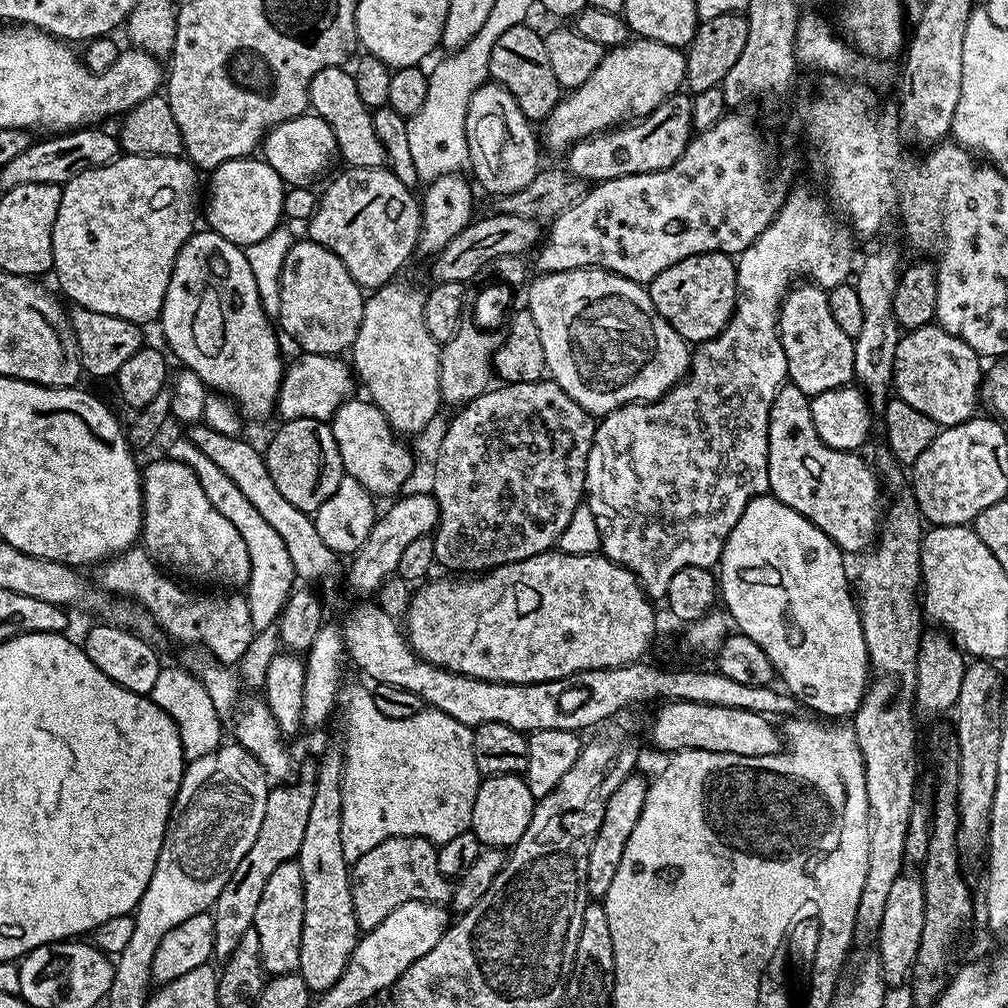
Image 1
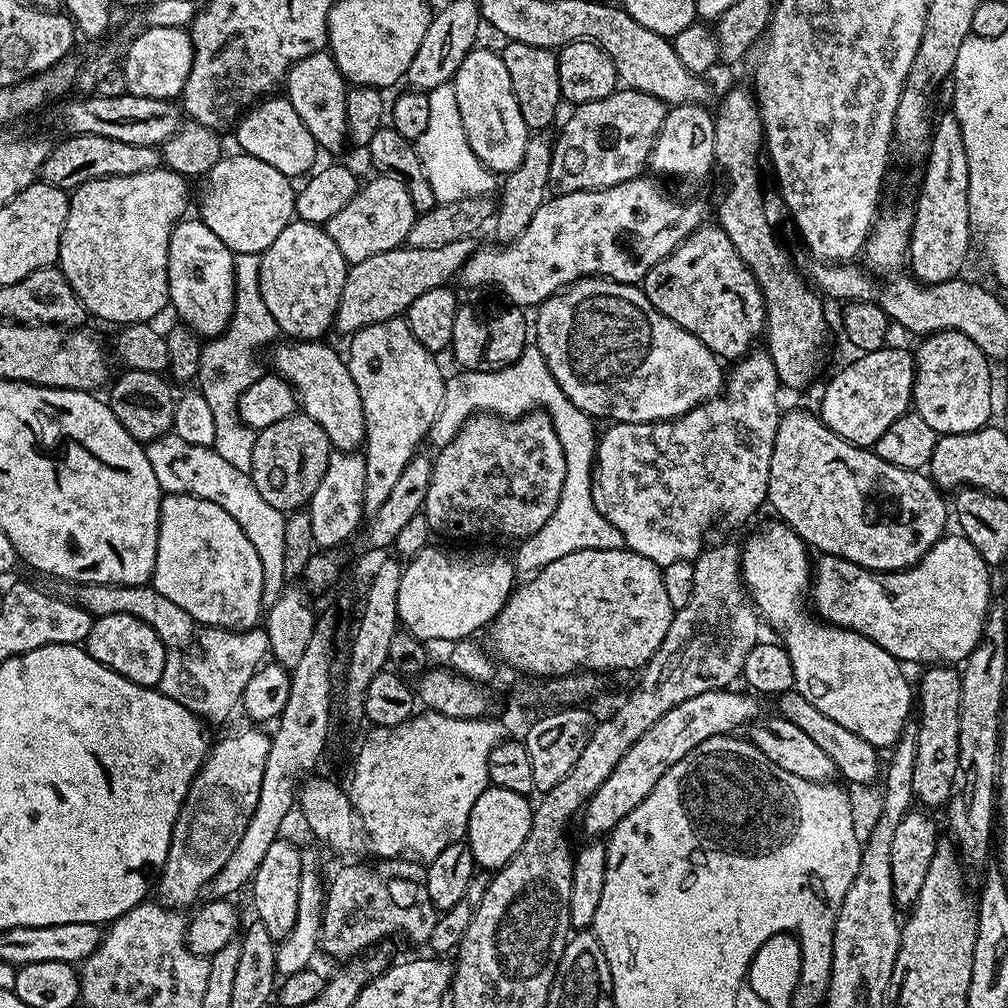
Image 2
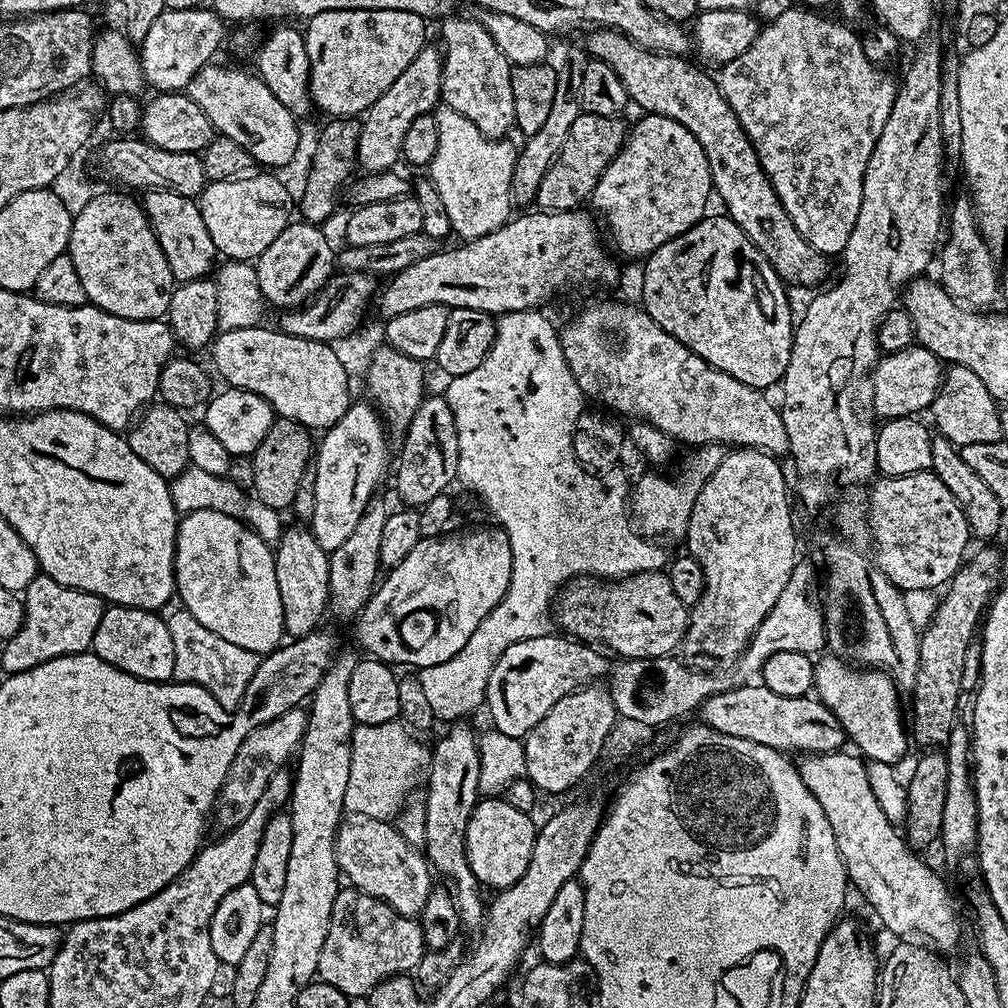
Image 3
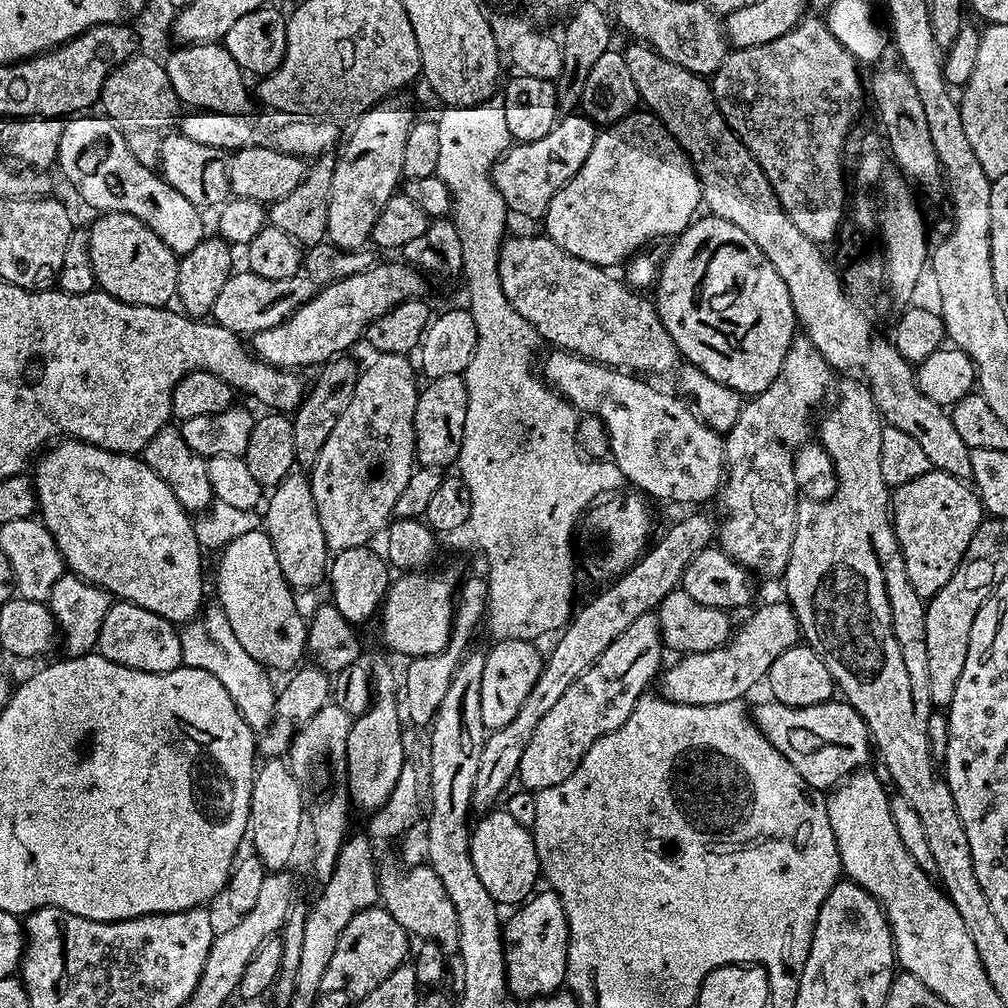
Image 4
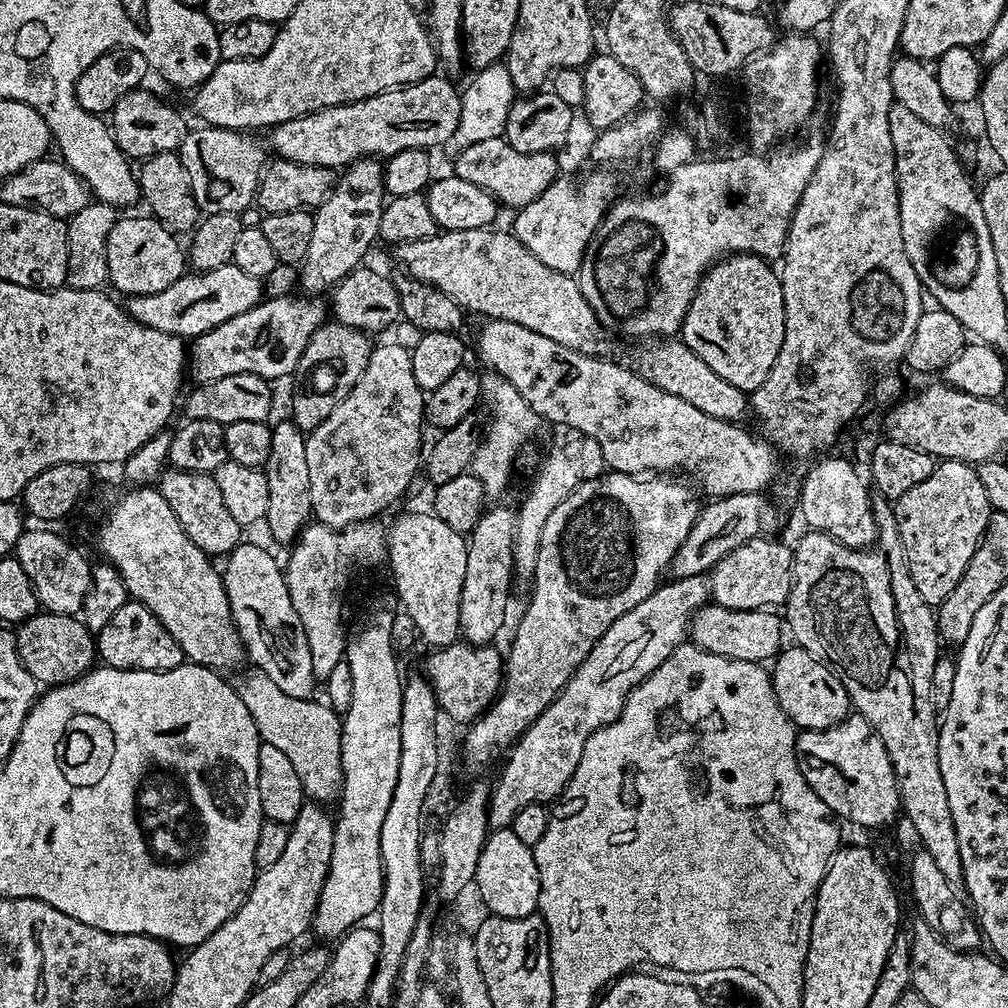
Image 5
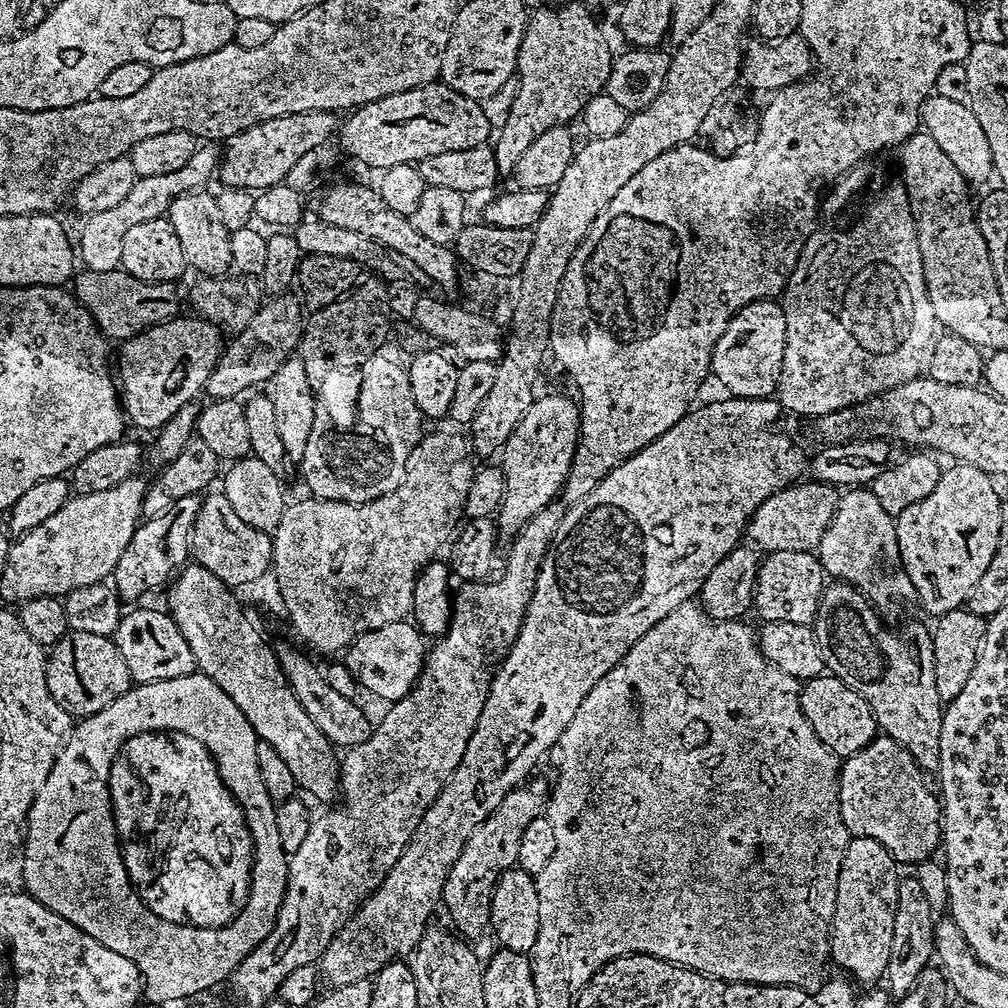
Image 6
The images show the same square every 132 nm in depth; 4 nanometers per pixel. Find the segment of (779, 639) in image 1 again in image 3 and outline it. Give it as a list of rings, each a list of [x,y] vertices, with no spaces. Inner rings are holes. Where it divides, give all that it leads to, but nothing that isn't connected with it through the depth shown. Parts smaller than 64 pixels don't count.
[[[825,655],[825,660],[817,659],[813,667],[814,680],[812,686],[815,695],[838,718],[838,722],[844,727],[844,735],[849,741],[857,744],[859,755],[874,762],[886,762],[899,765],[899,760],[908,752],[910,736],[906,731],[906,716],[900,713],[900,697],[895,679],[884,670],[861,670],[853,666],[849,661],[840,659],[839,656]]]

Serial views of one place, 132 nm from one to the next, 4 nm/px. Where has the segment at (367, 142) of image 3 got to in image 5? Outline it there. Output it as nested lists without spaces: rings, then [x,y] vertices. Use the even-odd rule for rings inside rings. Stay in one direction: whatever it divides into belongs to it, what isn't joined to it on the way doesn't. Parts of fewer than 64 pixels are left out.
[[[365,158],[343,169],[342,175],[332,186],[332,193],[314,212],[314,235],[310,237],[310,250],[306,250],[306,258],[298,272],[298,284],[305,293],[327,293],[344,276],[349,276],[355,268],[365,263],[364,255],[371,250],[372,243],[377,243],[385,203],[384,164],[379,159]]]

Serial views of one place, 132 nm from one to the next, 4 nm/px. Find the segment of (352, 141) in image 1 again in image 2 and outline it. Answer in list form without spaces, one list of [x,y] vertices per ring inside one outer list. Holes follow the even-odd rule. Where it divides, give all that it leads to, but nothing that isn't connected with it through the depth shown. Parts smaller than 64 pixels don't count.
[[[331,51],[315,52],[302,58],[288,72],[286,81],[286,98],[290,106],[302,118],[302,126],[310,130],[317,149],[328,152],[340,152],[344,144],[349,143],[348,127],[346,126],[346,98],[349,85],[338,70],[336,60]]]

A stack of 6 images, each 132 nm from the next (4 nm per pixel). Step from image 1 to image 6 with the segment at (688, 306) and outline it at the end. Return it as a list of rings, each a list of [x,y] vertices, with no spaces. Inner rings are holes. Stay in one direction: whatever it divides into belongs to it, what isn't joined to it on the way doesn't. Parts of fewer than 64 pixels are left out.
[[[775,299],[755,300],[733,316],[726,330],[718,338],[712,351],[711,375],[725,388],[725,393],[746,400],[763,400],[776,392],[782,370],[782,354],[786,346],[786,318],[783,307]]]

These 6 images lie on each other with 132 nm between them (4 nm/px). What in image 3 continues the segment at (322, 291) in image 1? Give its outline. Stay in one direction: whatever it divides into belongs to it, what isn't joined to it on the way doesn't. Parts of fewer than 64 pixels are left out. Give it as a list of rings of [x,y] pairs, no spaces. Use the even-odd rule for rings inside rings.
[[[307,222],[299,223],[288,223],[278,238],[254,260],[260,293],[269,305],[274,304],[279,310],[309,303],[334,274],[334,248],[332,252],[331,242],[324,237],[325,229]]]

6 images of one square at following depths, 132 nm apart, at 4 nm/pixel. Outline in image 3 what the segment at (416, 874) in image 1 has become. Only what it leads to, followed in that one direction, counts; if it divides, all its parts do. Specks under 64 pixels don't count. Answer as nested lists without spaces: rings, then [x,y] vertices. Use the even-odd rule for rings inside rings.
[[[351,886],[341,887],[334,898],[326,942],[318,954],[319,979],[338,986],[350,998],[367,997],[384,980],[411,973],[424,957],[424,935],[419,919],[398,914],[386,902]]]

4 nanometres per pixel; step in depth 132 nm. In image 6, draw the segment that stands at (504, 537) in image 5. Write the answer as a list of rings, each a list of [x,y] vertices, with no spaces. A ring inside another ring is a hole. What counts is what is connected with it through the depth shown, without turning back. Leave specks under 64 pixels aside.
[[[541,395],[526,410],[522,422],[514,426],[502,449],[502,467],[506,478],[506,494],[494,521],[499,535],[511,538],[548,504],[561,495],[572,469],[576,445],[580,442],[580,405],[575,399]]]

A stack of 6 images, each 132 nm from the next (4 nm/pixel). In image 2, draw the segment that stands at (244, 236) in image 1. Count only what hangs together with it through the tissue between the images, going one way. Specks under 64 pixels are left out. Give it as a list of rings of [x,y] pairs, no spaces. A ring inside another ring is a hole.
[[[234,152],[230,156],[223,155],[208,172],[204,183],[206,183],[206,190],[200,200],[202,212],[200,219],[235,255],[242,253],[261,255],[295,217],[297,191],[291,177],[252,155],[241,152]]]

